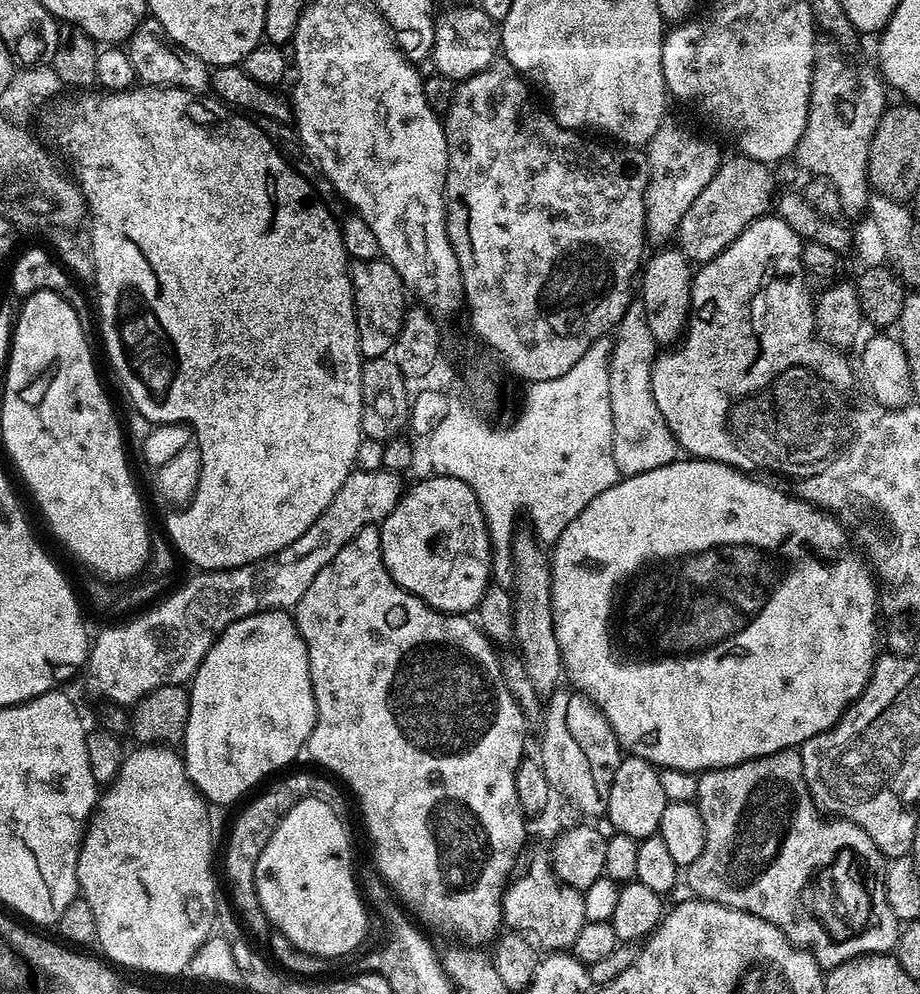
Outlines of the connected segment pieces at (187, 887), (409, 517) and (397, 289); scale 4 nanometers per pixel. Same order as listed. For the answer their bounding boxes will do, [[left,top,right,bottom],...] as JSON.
[[78,746,218,976],[379,475,492,614],[351,258,406,357]]

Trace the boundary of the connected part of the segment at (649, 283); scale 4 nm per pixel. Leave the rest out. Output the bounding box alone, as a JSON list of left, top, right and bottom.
[638,247,693,346]

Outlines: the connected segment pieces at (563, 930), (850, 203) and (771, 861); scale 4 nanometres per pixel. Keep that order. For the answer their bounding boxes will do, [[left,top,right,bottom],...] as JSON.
[[502,855,586,954],[795,43,886,216],[686,750,901,970]]

